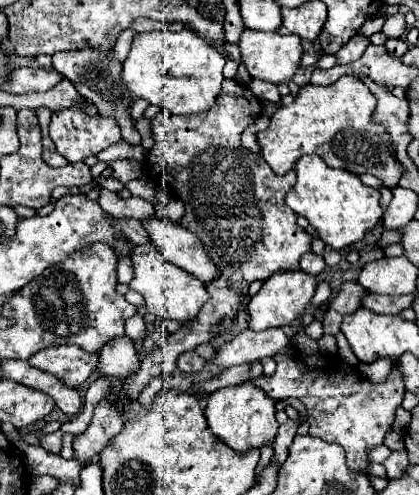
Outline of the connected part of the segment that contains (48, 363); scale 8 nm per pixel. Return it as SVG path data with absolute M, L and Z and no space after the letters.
M61 345L35 353L29 363L41 371L53 373L67 387L79 387L97 369L97 355L85 353L75 345Z

